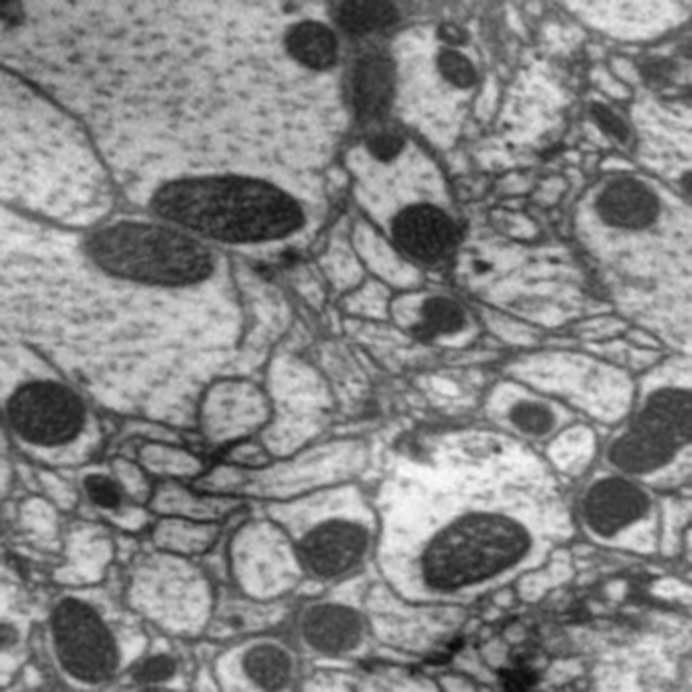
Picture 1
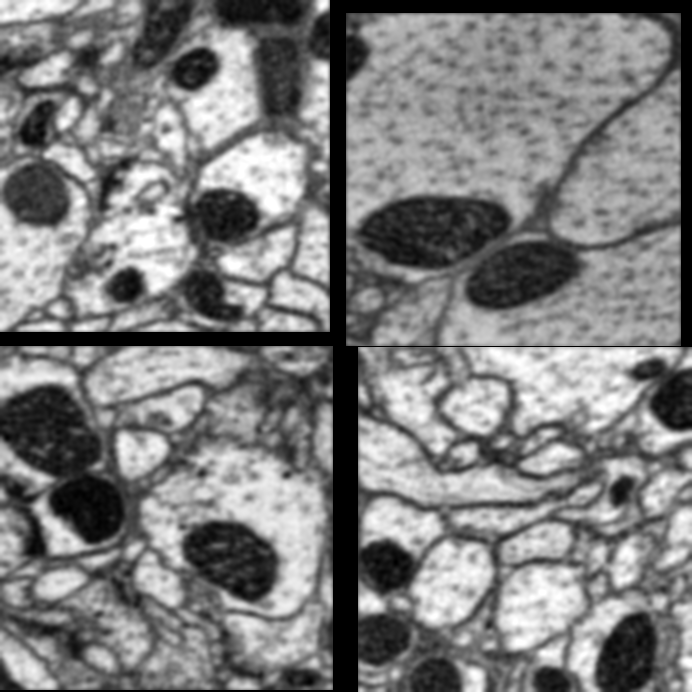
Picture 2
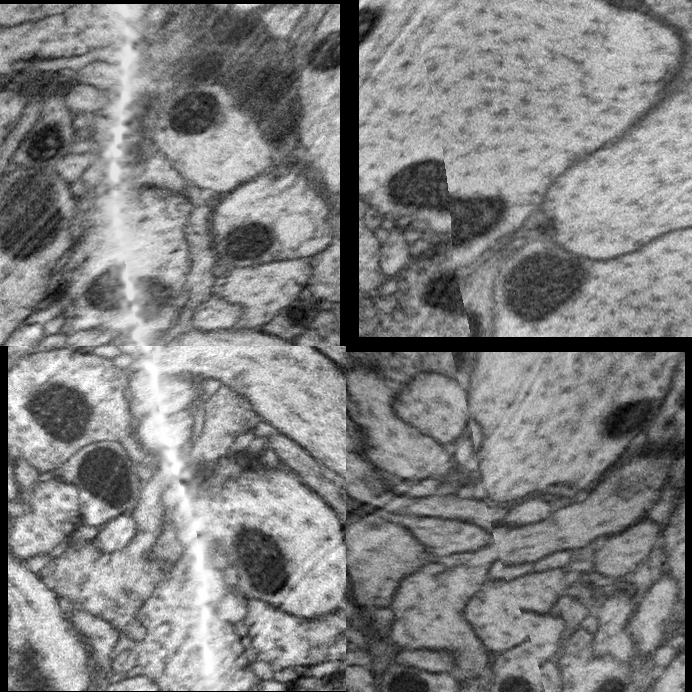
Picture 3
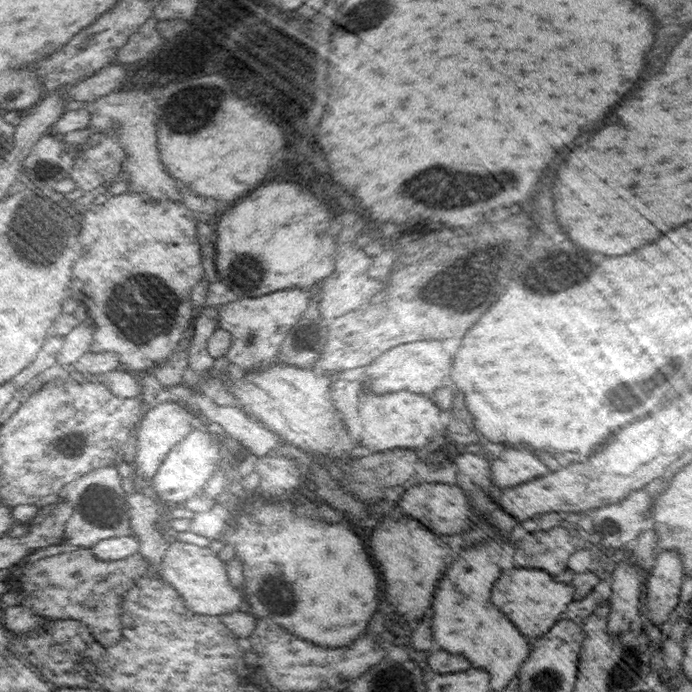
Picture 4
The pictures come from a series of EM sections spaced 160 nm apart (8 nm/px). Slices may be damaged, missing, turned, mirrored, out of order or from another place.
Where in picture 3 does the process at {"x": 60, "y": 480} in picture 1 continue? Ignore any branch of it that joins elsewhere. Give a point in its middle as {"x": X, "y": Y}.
{"x": 619, "y": 555}

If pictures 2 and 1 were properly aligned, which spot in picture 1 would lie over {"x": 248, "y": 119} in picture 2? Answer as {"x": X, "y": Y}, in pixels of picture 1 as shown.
{"x": 405, "y": 128}

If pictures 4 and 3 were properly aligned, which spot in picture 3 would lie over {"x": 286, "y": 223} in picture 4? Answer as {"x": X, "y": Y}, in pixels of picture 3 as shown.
{"x": 287, "y": 210}

